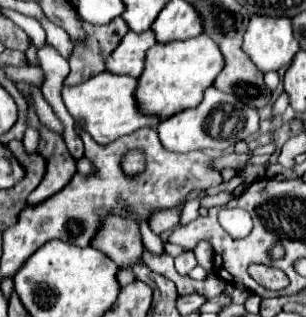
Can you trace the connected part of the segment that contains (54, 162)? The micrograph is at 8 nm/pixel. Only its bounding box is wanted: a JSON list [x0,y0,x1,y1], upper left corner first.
[28,104,76,206]

